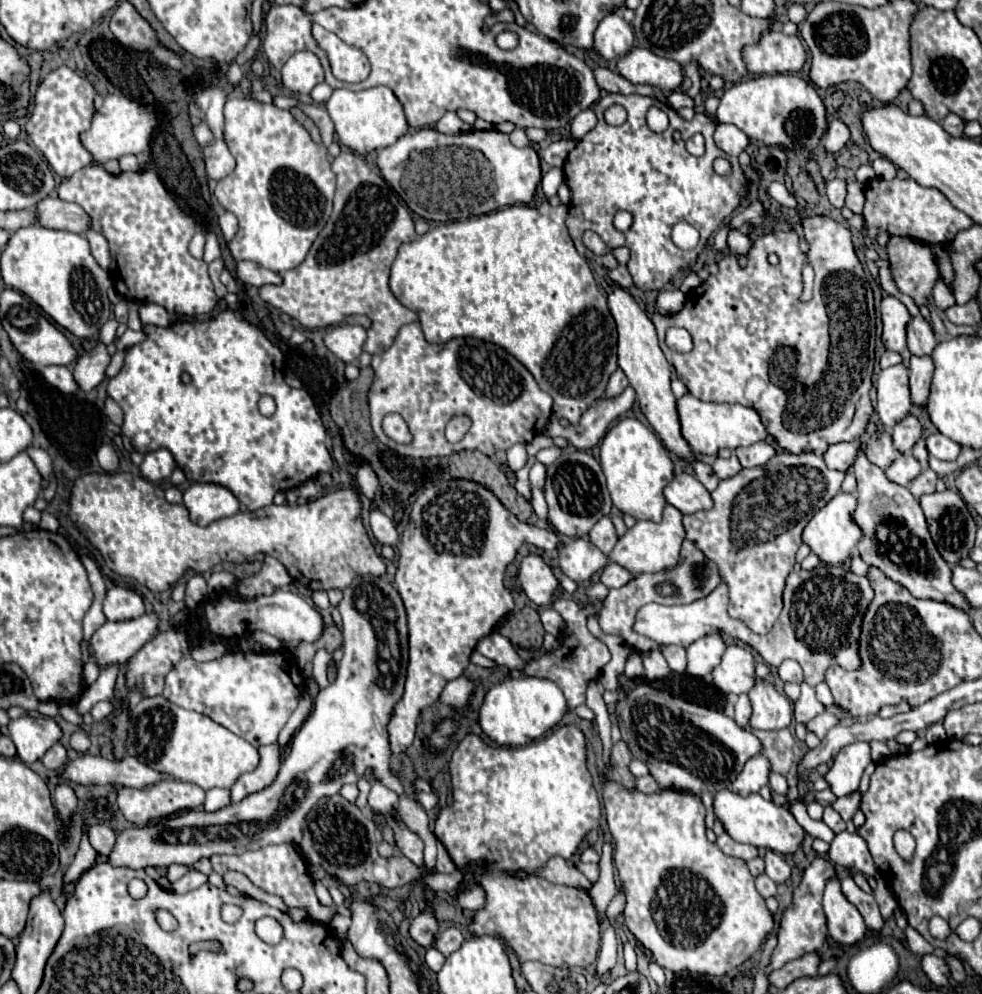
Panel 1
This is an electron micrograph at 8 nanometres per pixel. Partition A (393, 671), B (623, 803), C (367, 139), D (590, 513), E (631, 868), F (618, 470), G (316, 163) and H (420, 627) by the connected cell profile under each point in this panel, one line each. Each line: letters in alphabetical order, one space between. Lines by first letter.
A
B E
C
D
F
G
H

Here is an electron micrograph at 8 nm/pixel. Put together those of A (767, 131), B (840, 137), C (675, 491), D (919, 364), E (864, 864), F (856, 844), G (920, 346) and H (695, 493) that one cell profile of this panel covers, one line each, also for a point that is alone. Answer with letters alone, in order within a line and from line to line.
A
B
C H
D
E F
G

